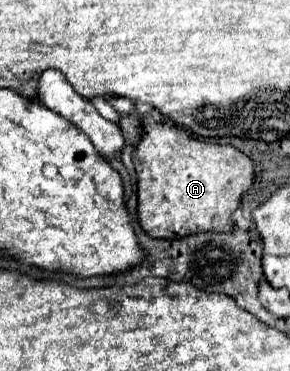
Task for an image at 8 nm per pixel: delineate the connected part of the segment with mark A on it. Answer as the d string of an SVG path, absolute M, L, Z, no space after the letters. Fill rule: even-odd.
M150 115L142 119L144 135L134 153L134 167L138 173L138 221L148 235L178 239L202 231L234 231L232 213L240 207L244 193L252 189L256 167L248 155L232 145L206 143L190 137L186 131L174 127L170 121L154 121Z

